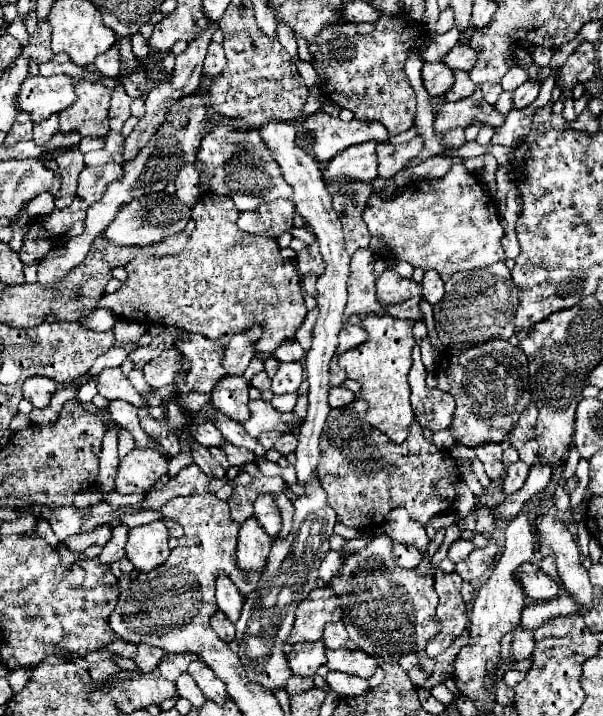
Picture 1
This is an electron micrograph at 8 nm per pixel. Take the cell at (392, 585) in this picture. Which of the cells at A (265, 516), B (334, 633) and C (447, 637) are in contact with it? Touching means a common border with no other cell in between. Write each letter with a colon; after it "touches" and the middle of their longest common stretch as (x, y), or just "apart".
A: apart
B: touches (347, 632)
C: touches (435, 611)

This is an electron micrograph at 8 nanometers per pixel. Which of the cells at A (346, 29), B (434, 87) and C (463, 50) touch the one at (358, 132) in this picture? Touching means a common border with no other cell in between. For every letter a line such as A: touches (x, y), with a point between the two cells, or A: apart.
A: touches (373, 120)
B: apart
C: apart

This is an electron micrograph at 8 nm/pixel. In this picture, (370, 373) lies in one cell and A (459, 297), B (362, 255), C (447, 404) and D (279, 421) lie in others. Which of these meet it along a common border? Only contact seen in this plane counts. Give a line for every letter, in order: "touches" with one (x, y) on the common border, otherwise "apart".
A: apart
B: touches (374, 313)
C: touches (409, 386)
D: apart

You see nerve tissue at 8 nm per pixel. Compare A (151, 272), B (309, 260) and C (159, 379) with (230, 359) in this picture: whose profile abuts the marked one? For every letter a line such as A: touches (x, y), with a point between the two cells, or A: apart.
A: touches (247, 330)
B: apart
C: apart

